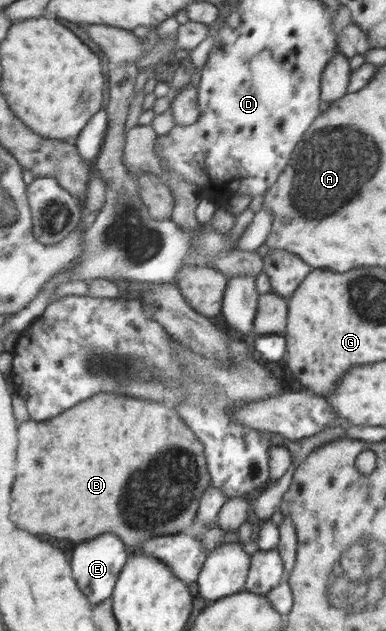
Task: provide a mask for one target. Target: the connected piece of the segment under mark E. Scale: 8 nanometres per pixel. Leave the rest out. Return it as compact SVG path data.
M104 533L102 537L96 537L96 539L84 543L76 543L71 560L74 577L77 578L78 587L93 602L94 608L113 596L115 585L129 557L129 548L123 543L122 538L116 534Z

